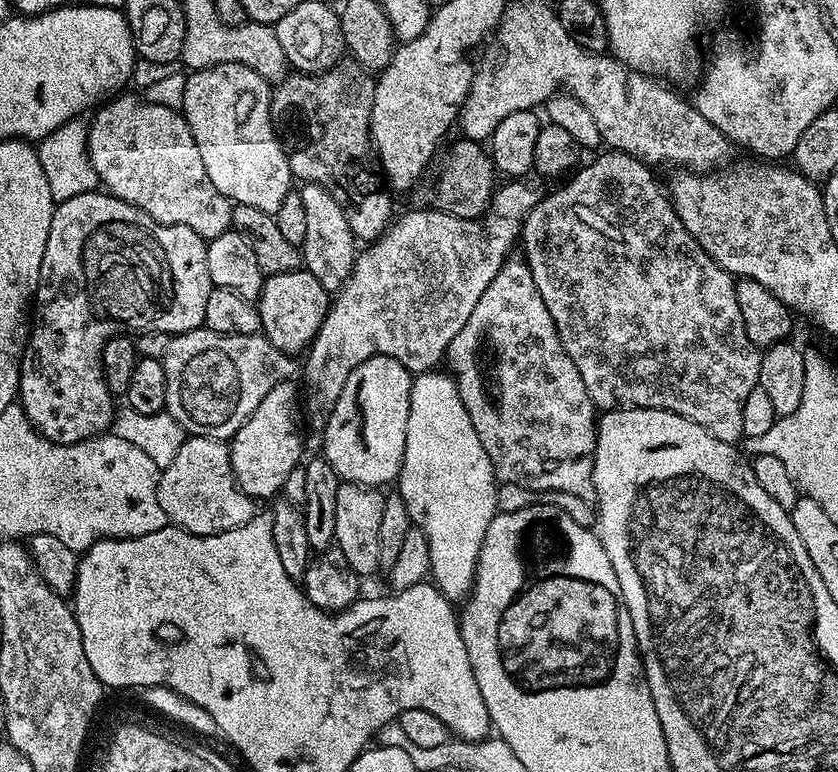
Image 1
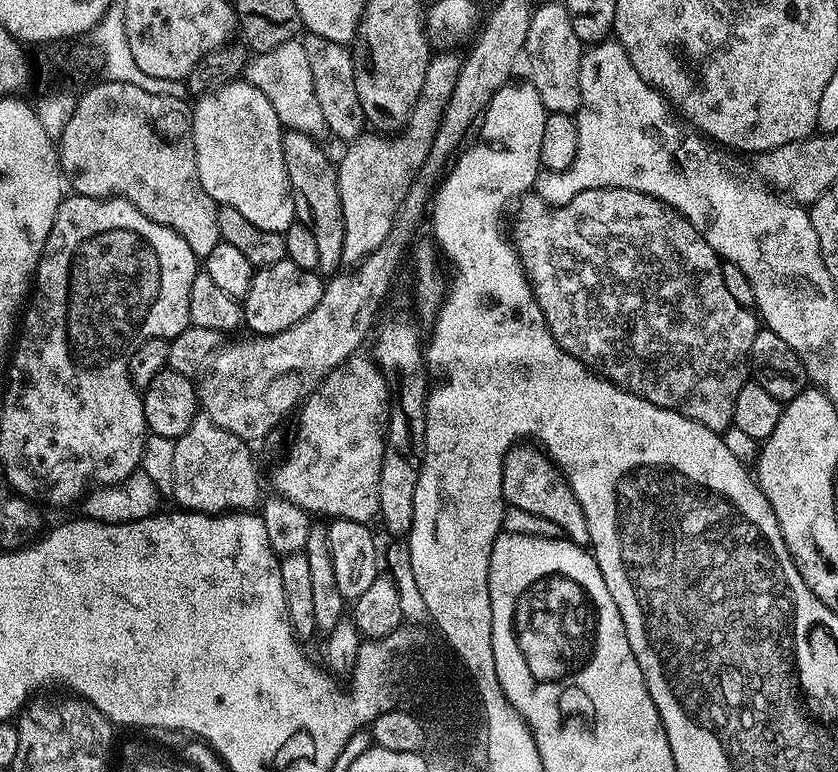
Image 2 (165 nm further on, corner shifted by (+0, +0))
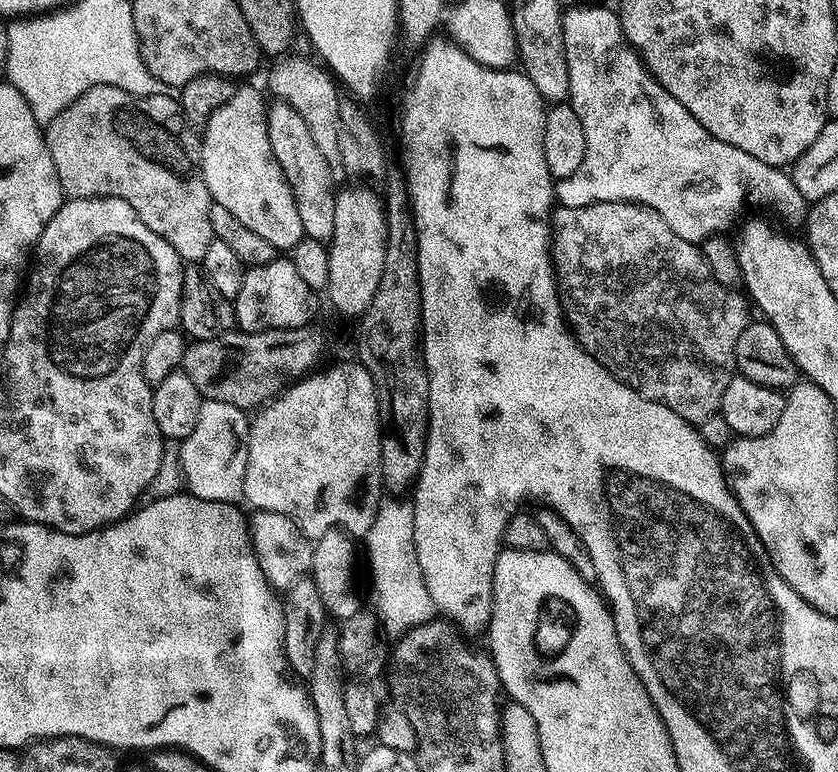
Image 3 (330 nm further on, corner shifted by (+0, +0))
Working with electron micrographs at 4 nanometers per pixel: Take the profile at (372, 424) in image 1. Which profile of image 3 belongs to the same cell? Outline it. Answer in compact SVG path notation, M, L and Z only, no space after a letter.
M352 362L352 364L336 364L333 368L325 367L323 370L317 370L307 376L302 380L295 381L293 386L289 386L284 389L284 391L278 396L275 400L268 401L263 408L259 409L251 417L249 426L248 426L248 465L246 466L246 478L244 479L244 500L247 503L252 503L251 506L256 510L270 510L274 514L286 514L286 518L290 518L296 523L299 528L304 531L306 535L310 538L319 538L327 534L327 532L342 531L348 533L349 536L353 538L364 538L367 537L370 526L374 522L374 514L378 510L380 501L382 499L382 493L380 493L380 488L385 487L384 475L382 474L382 466L380 465L380 407L378 406L378 398L376 397L376 387L374 386L374 378L370 378L370 374L366 369L361 366L358 362Z

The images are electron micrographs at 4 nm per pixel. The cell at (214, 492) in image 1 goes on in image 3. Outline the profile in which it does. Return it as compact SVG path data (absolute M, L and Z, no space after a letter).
M204 400L201 403L194 434L186 437L178 448L186 488L191 495L227 504L244 500L249 423L249 413L238 406L230 406L230 402Z

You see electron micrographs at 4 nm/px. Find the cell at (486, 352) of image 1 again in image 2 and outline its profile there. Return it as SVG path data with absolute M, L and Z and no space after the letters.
M517 442L505 451L504 468L500 471L500 495L505 505L530 510L530 514L538 514L538 518L550 518L550 522L562 526L564 536L572 543L591 545L588 519L574 490L564 473L553 463L552 457L535 443Z

